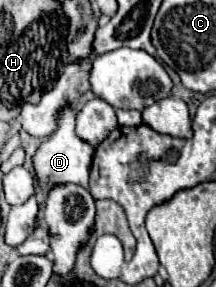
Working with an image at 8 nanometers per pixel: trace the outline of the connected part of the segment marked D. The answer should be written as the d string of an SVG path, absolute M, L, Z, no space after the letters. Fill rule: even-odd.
M64 105L60 109L60 113L56 113L56 131L42 141L42 145L38 147L38 151L32 157L32 165L34 165L34 175L38 179L38 187L42 191L42 195L46 197L48 191L54 185L64 185L64 183L78 183L82 187L88 187L88 171L90 171L90 163L92 163L92 153L94 149L80 141L76 137L74 131L74 107L72 105Z

